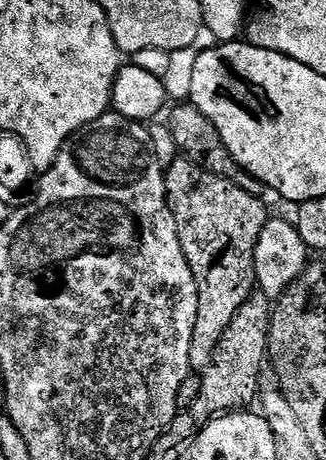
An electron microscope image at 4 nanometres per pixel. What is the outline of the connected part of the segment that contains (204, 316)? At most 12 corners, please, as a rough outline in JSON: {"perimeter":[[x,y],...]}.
{"perimeter":[[178,157],[165,171],[199,290],[201,373],[256,290],[269,209]]}

